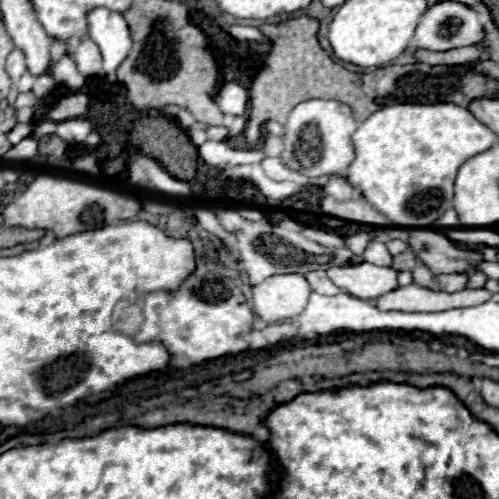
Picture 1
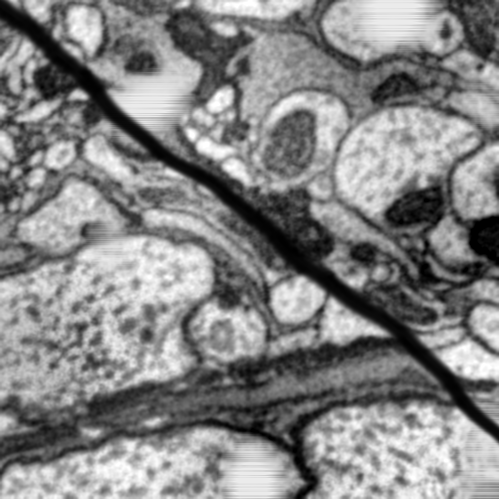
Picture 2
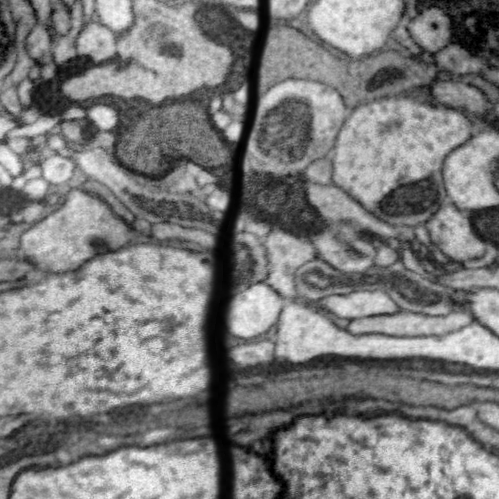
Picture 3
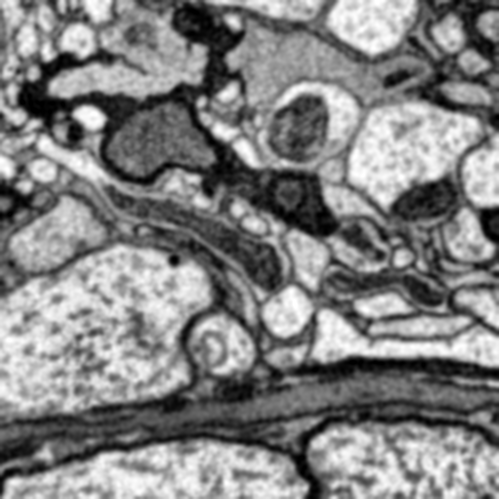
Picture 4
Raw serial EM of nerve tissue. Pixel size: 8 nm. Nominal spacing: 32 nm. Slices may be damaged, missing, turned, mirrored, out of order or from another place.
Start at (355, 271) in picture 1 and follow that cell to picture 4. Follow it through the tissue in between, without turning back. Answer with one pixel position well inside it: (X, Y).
(389, 304)

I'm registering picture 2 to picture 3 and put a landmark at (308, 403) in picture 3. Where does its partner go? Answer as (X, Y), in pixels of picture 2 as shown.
(345, 394)

